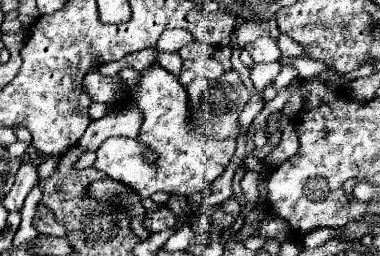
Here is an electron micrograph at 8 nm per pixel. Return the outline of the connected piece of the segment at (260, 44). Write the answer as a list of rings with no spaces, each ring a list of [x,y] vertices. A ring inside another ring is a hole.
[[[268,36],[258,38],[256,42],[248,44],[246,50],[252,54],[254,62],[276,62],[280,58],[280,50],[278,50],[276,40],[268,38]]]

